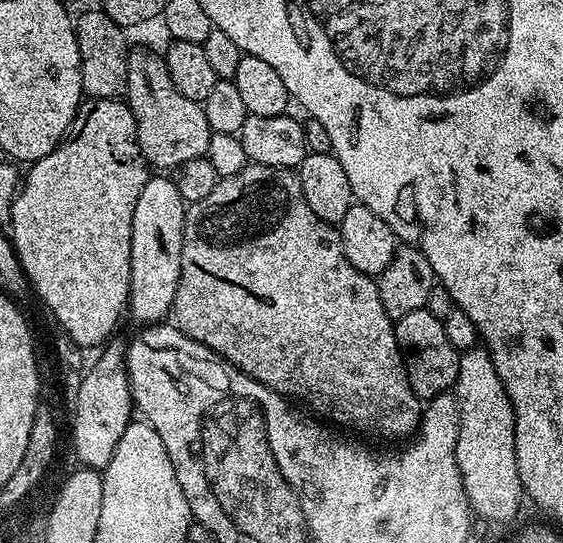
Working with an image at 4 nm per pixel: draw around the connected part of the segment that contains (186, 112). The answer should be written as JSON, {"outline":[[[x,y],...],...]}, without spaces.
{"outline":[[[134,51],[128,54],[128,81],[126,82],[125,102],[130,105],[130,112],[136,121],[136,137],[142,150],[142,156],[147,164],[154,169],[177,169],[184,165],[184,161],[203,158],[208,149],[208,141],[211,137],[208,117],[204,117],[202,104],[184,97],[176,85],[172,85],[172,77],[168,77],[166,60],[161,54],[153,55],[150,51]]]}

